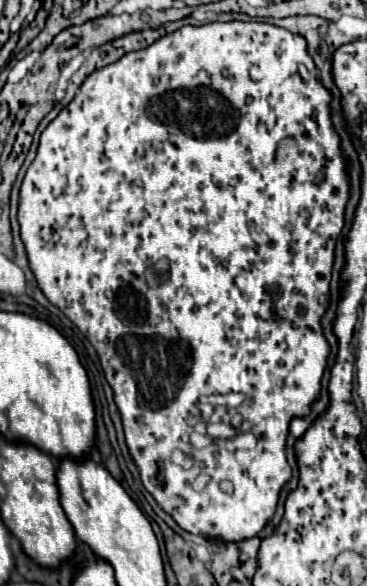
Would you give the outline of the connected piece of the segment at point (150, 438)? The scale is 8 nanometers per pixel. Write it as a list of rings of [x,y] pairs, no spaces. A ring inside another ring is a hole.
[[[232,20],[204,26],[182,26],[152,46],[128,52],[118,62],[92,72],[80,86],[76,98],[42,132],[38,154],[22,180],[18,208],[20,236],[38,286],[48,302],[60,308],[96,348],[106,380],[114,390],[114,400],[124,422],[126,444],[140,470],[144,488],[154,496],[162,510],[166,510],[184,530],[192,534],[240,542],[256,536],[266,526],[278,506],[282,486],[292,478],[284,452],[288,424],[294,416],[306,416],[310,412],[310,404],[320,394],[318,386],[330,354],[330,346],[322,334],[320,316],[330,304],[334,248],[340,230],[344,228],[344,208],[348,202],[346,164],[338,148],[338,136],[332,130],[328,104],[330,92],[318,82],[314,60],[310,58],[302,36],[262,22]],[[160,294],[168,294],[166,308],[160,304]],[[226,392],[244,394],[244,402],[236,408],[236,412],[242,414],[244,420],[250,420],[252,434],[258,440],[256,448],[218,452],[220,446],[214,442],[216,438],[212,438],[212,444],[206,450],[196,450],[188,436],[190,432],[206,434],[206,428],[200,428],[200,422],[196,426],[188,424],[190,406],[196,404],[202,394]],[[174,450],[192,454],[194,464],[186,468],[172,462],[170,456]]]

